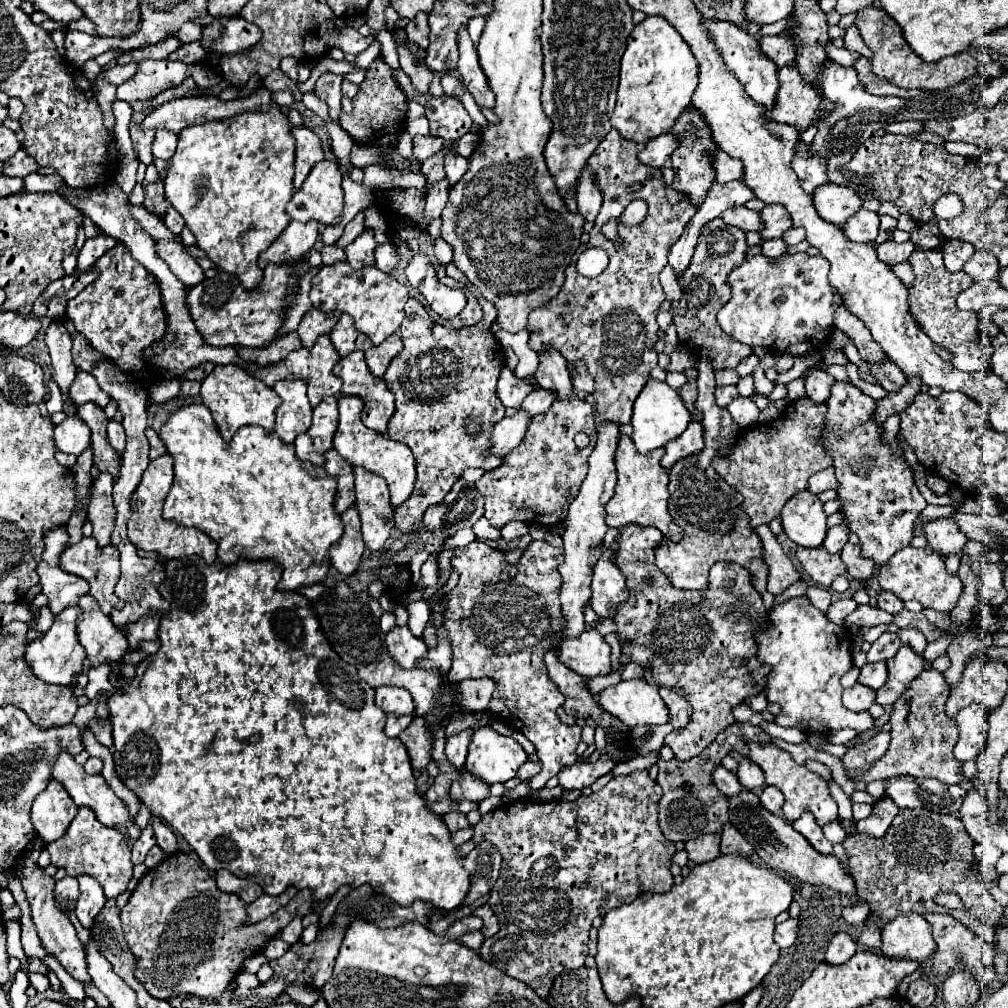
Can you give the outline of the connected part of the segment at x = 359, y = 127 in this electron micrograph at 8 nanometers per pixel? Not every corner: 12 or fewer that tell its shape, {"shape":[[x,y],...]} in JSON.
{"shape":[[378,57],[360,83],[342,129],[362,145],[386,147],[390,167],[406,97]]}

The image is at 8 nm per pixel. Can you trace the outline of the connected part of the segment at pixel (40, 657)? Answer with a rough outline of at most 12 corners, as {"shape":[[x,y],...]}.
{"shape":[[80,607],[54,615],[54,625],[26,647],[32,671],[74,685],[84,647],[76,639]]}

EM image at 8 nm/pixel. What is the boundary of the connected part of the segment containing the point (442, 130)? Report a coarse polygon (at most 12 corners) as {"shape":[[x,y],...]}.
{"shape":[[430,97],[430,135],[460,139],[472,119],[460,99]]}

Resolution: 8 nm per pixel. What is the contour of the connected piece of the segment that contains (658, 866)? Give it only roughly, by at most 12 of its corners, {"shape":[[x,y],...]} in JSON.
{"shape":[[648,771],[576,801],[514,801],[480,955],[542,999],[592,921],[666,893]]}

